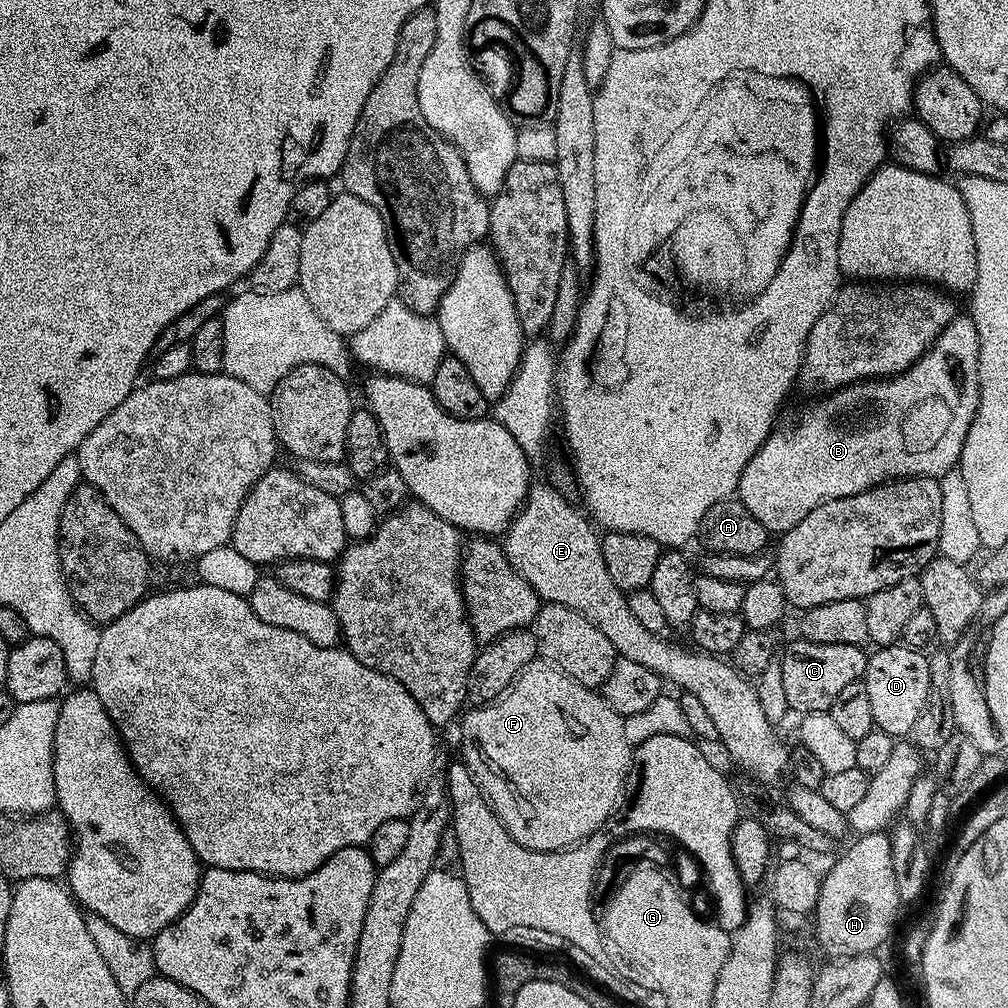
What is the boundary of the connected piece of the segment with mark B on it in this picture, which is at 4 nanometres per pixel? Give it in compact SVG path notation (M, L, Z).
M949 326L944 332L941 332L940 337L930 345L924 356L918 358L918 362L914 362L914 366L910 366L907 372L891 378L862 380L859 384L848 384L844 388L838 388L834 392L821 395L817 399L820 401L813 408L806 409L801 414L800 420L794 421L793 424L782 425L783 423L781 423L779 426L773 427L762 447L756 451L754 458L750 458L746 470L742 470L740 475L738 499L744 503L746 510L750 510L750 514L754 514L754 518L758 518L758 522L762 522L762 526L766 526L769 533L783 534L794 526L798 526L798 522L802 522L802 518L806 518L806 514L810 510L814 510L819 504L824 504L828 500L846 498L859 492L869 492L877 484L891 481L893 478L907 478L909 476L939 478L945 472L953 471L960 463L962 446L966 442L966 434L974 422L980 401L980 339L975 328L971 326L956 327Z

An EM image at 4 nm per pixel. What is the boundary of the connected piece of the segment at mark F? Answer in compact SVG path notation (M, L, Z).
M543 658L531 660L518 674L518 678L509 686L503 696L489 703L465 711L462 716L464 725L460 728L460 744L464 747L463 763L468 765L476 783L480 785L492 811L500 817L509 834L522 846L533 848L535 852L558 852L573 847L581 840L588 839L593 832L601 831L610 817L617 811L616 799L624 788L624 775L630 772L630 745L624 733L624 720L604 701L599 691L582 686L577 680L571 680L553 664Z

